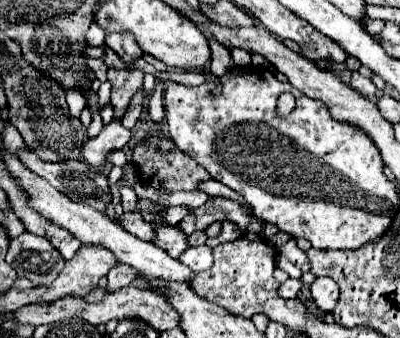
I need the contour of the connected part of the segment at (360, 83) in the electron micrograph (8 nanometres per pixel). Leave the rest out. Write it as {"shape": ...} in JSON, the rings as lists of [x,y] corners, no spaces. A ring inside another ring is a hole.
{"shape":[[[353,72],[353,74],[351,74],[349,86],[351,86],[355,92],[363,94],[365,98],[375,98],[375,92],[377,92],[375,84],[373,84],[369,78],[363,78],[359,72]]]}

